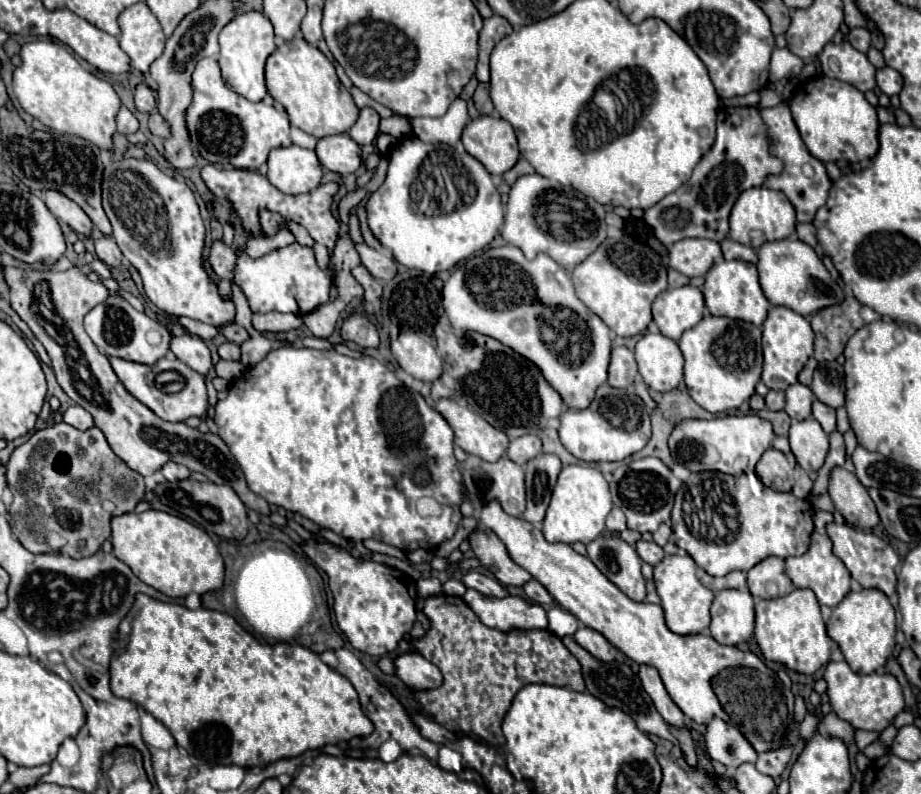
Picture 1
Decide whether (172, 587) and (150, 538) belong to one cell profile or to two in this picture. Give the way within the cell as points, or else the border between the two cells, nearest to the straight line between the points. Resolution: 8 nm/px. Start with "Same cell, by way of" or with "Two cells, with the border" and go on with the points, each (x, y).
Same cell, by way of (169, 559)

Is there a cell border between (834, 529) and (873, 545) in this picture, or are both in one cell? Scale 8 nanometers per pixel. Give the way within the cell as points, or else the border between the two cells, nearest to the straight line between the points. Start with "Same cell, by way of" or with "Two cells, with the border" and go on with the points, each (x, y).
Same cell, by way of (855, 537)

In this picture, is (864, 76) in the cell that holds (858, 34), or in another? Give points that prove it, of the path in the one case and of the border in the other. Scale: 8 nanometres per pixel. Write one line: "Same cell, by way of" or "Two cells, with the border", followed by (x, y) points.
Two cells, with the border (847, 39), (848, 42), (857, 51), (867, 54)

